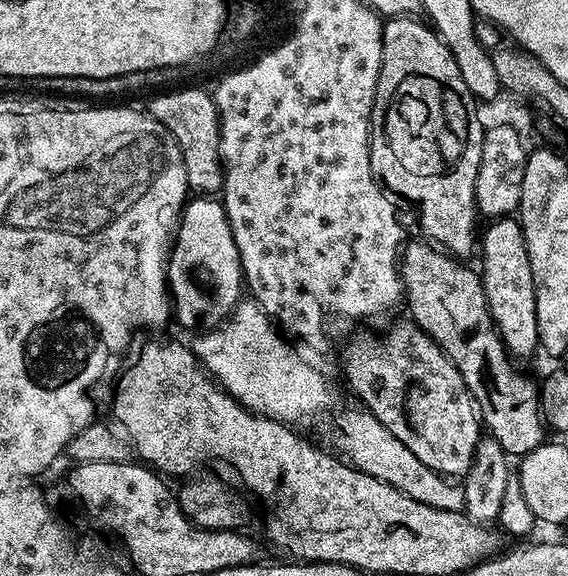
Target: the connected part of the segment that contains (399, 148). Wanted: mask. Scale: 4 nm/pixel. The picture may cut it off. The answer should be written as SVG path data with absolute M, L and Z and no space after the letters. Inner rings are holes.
M412 16L386 19L381 37L381 69L369 123L369 157L373 177L394 197L402 196L417 207L426 241L440 246L454 258L469 258L465 256L475 252L473 230L479 221L475 178L479 178L479 162L486 133L477 121L475 97L471 90L467 90L467 82L463 82L463 74L459 74L459 66L451 50L424 19Z

